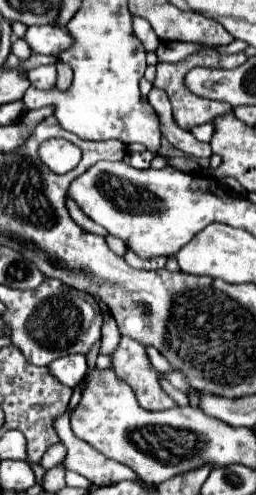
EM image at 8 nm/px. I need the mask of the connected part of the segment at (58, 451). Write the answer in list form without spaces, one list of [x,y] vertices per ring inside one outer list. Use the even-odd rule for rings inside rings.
[[[58,443],[58,445],[54,445],[52,449],[48,449],[46,453],[44,453],[44,457],[42,457],[42,461],[40,461],[40,467],[44,467],[44,469],[52,469],[54,465],[58,465],[62,459],[64,459],[64,445],[62,443]]]

